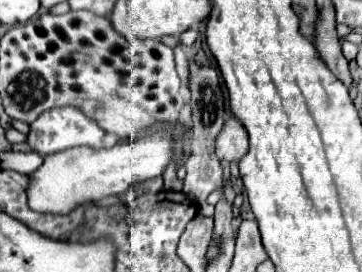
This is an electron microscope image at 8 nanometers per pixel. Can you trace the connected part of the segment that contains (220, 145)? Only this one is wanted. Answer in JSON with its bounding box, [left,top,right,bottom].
[215,117,249,161]

